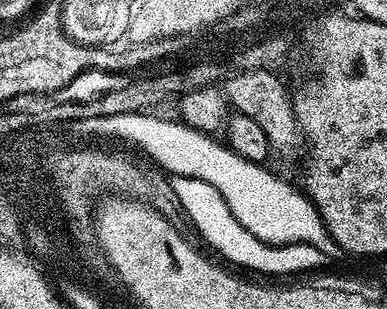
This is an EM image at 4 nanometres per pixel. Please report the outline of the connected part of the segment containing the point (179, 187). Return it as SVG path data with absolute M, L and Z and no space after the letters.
M174 176L170 180L176 204L183 209L202 237L229 262L265 275L293 275L313 271L330 264L325 253L318 252L307 243L287 243L273 246L253 237L251 233L233 216L228 203L213 185L200 178Z

